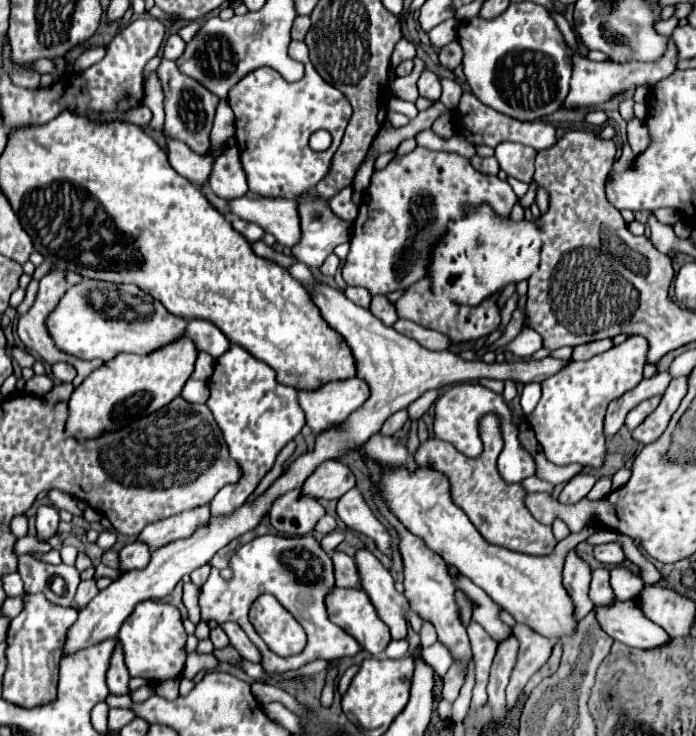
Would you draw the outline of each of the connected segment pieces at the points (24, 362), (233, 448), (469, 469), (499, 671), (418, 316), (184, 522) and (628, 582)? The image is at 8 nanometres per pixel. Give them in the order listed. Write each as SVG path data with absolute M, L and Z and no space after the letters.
M11 346L11 358L17 360L21 368L33 366L33 362L35 362L35 358L33 358L25 348L19 348L19 346Z
M231 344L231 348L217 358L209 390L211 396L207 406L213 412L225 442L229 444L231 456L245 470L245 480L241 480L241 484L229 484L221 488L211 502L213 516L231 516L245 504L247 496L253 492L253 488L257 488L265 472L269 472L277 452L301 432L305 426L305 412L301 412L295 390L289 386L279 386L275 372L261 360L255 360L239 344Z
M489 412L480 420L483 454L479 458L467 458L453 444L439 438L429 438L419 444L415 452L415 462L421 466L435 468L451 480L453 502L471 518L479 534L493 546L503 546L513 552L547 556L555 550L557 538L553 536L551 526L545 526L533 520L533 514L525 506L525 488L521 484L505 484L497 472L497 456L503 448L501 420L495 412Z
M513 634L507 640L503 640L497 648L497 656L493 660L491 678L489 678L489 686L487 686L489 704L491 704L493 714L495 714L493 720L499 720L501 716L507 714L505 688L507 688L509 676L511 676L515 664L517 664L517 652L519 652L519 642L515 640Z
M425 278L425 280L419 280L417 284L409 286L405 290L405 294L395 302L395 308L397 308L399 318L407 318L407 320L411 320L415 324L421 324L425 328L445 332L447 336L451 336L459 344L459 342L469 342L469 340L477 340L481 336L487 336L501 324L501 306L497 304L499 296L501 296L501 290L497 294L485 298L477 306L457 304L457 302L451 302L451 300L435 298L433 290L431 290L431 280Z
M207 504L207 508L193 508L189 512L183 512L181 516L171 516L169 520L149 524L135 540L147 544L149 550L155 552L169 542L193 536L197 528L201 528L203 524L209 522L209 518L211 518L209 504Z
M615 566L611 568L611 588L619 600L629 600L643 590L643 578L625 566Z

